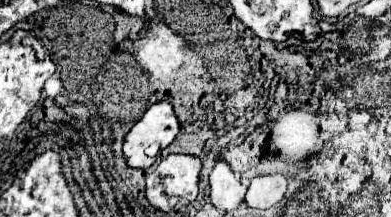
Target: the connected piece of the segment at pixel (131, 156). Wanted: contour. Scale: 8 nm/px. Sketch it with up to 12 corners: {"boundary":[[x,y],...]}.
{"boundary":[[155,102],[129,130],[123,154],[147,168],[179,134],[171,102]]}

